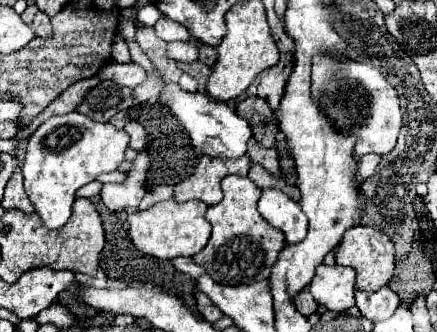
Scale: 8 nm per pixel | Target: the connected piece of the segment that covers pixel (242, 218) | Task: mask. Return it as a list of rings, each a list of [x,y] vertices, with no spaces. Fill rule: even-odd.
[[[225,176],[221,180],[223,200],[215,206],[209,206],[207,220],[213,226],[213,234],[207,246],[193,256],[197,264],[207,268],[211,278],[219,284],[253,284],[269,278],[273,264],[277,262],[279,252],[285,246],[283,232],[271,228],[257,210],[261,190],[243,176]]]

